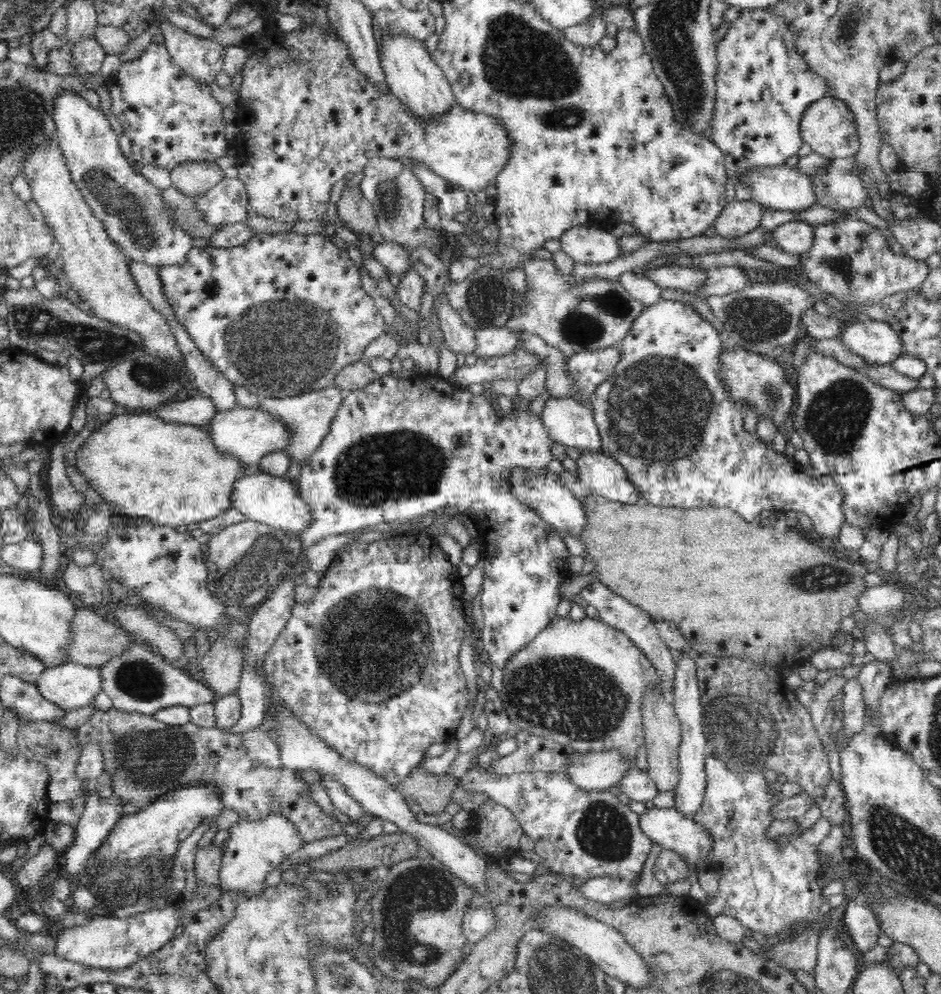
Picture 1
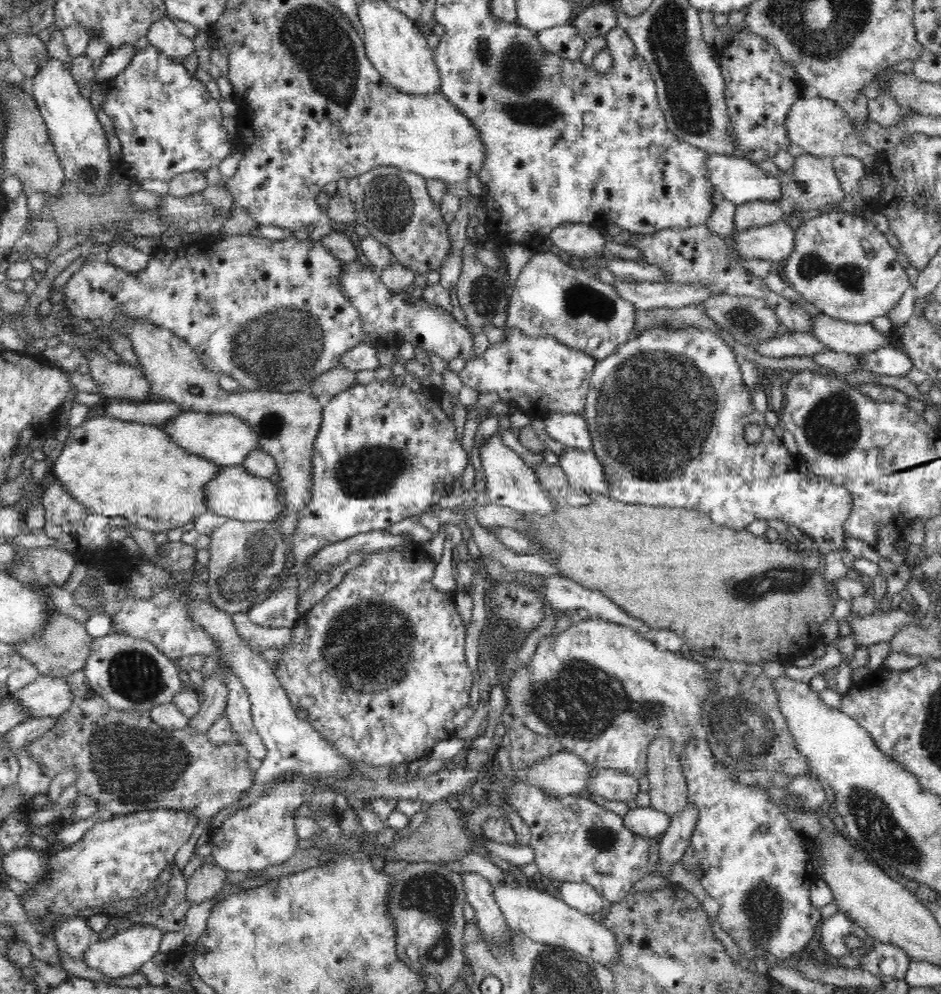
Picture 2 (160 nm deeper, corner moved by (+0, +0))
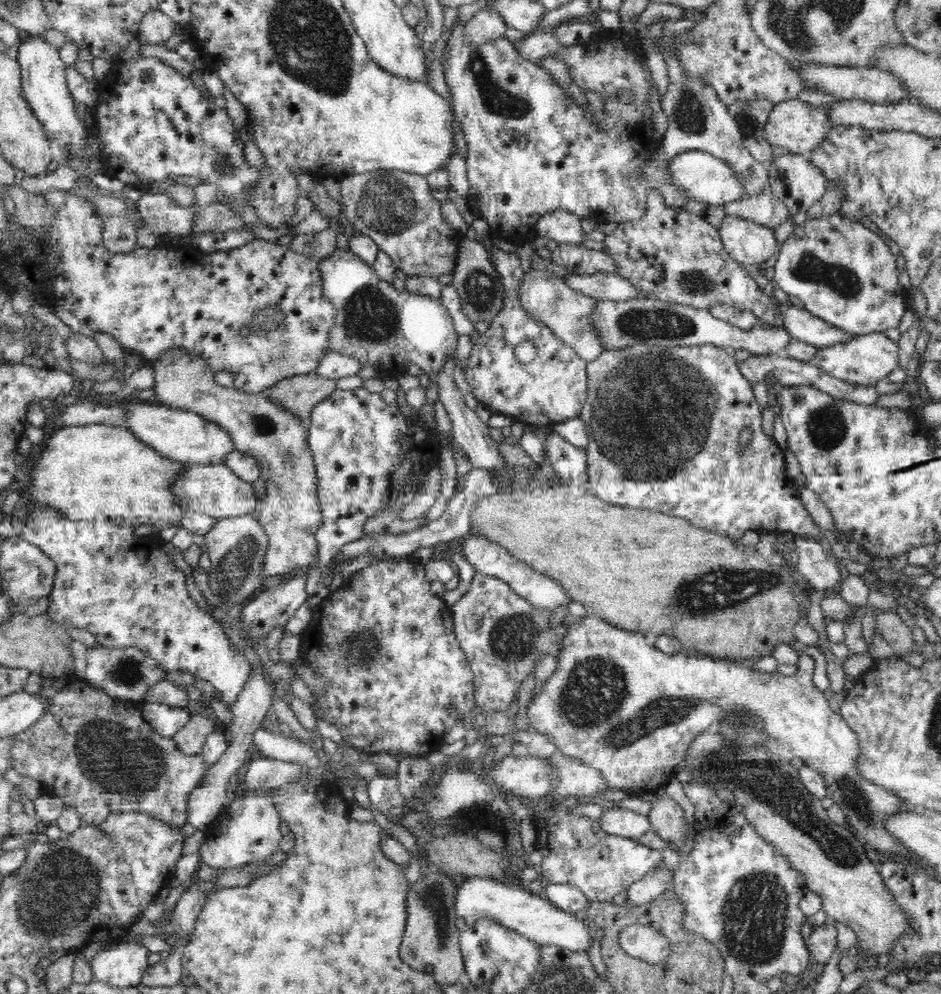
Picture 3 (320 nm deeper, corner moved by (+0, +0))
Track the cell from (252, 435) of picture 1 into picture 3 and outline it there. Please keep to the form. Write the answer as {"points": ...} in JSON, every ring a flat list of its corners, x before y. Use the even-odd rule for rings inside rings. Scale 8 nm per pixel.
{"points":[[145,403,121,405,120,409,124,411,124,420,119,426,126,427,136,439,152,447,166,459,183,464,214,465,224,463,226,455,234,451,234,443,228,433,194,412]]}

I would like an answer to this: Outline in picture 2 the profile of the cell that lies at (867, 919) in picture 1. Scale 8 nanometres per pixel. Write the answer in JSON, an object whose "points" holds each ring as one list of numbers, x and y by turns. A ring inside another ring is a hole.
{"points":[[838,911,832,917,823,920,819,931,819,942,823,950,837,958,851,954,844,945,844,936,852,934,852,921,842,912]]}

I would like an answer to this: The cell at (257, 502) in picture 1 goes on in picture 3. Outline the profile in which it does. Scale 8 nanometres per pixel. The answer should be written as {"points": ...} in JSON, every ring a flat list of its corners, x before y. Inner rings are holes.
{"points":[[184,463,184,470,170,482,170,491,176,497,180,509,201,512,215,519,253,514,258,498,250,483,238,478,226,463,204,465]]}

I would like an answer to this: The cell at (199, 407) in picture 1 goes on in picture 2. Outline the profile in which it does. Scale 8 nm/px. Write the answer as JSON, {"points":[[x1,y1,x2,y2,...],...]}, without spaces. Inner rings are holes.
{"points":[[172,402,162,403,107,403,102,416,129,423,155,425,164,424,184,408]]}

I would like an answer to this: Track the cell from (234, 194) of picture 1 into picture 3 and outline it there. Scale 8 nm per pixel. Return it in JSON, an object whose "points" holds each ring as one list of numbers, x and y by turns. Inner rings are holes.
{"points":[[146,191,138,200,136,203,136,209,135,214,140,215,140,222,142,222,142,225,144,225,150,233,153,233,154,235,158,236,168,236,168,235,180,235,180,237,184,237,185,235,188,235,191,232,193,221,195,218,194,209,197,208,197,206,194,206,193,208,180,208,172,199,170,199,169,196,166,196,166,193,151,193]]}

